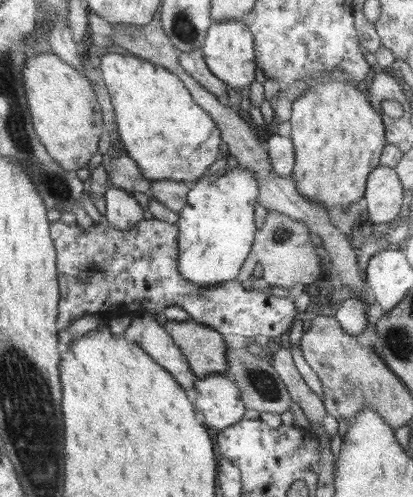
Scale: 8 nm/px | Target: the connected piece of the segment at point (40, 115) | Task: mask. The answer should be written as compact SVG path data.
M42 53L26 60L23 82L33 128L52 159L69 172L88 168L88 162L98 149L100 135L105 131L101 108L89 79L69 63L60 60L54 53Z

